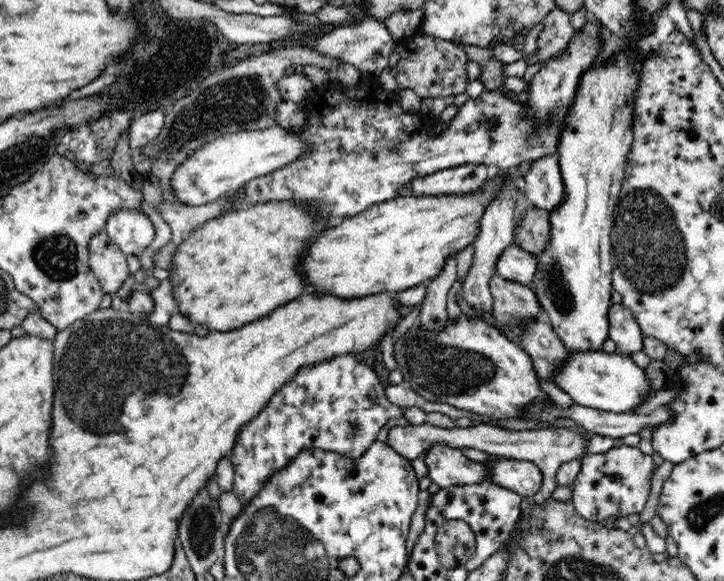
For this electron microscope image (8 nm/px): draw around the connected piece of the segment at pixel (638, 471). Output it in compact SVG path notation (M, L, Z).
M621 445L600 454L588 453L581 461L581 470L571 484L571 501L580 516L603 524L608 518L615 521L621 516L644 510L650 492L650 479L657 468L652 455L642 453L636 446Z

